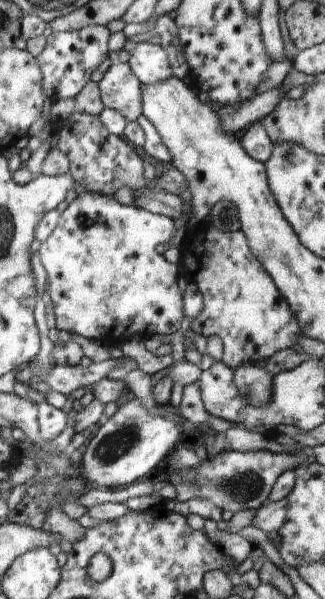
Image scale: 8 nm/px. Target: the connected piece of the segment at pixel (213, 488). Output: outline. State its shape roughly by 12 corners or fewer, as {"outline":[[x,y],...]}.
{"outline":[[181,445],[166,468],[176,501],[258,510],[298,458],[269,450],[209,456]]}

